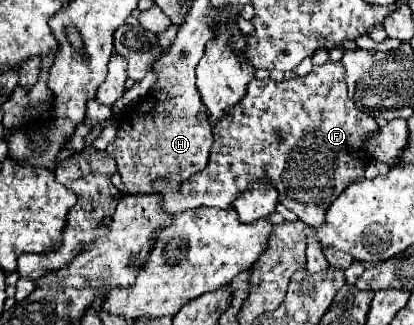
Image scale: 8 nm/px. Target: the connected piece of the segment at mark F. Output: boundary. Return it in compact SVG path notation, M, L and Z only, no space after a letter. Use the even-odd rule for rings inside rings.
M325 62L321 66L315 66L307 76L275 82L271 78L257 80L253 78L247 86L247 94L225 116L225 120L217 122L217 128L213 128L213 146L209 164L199 174L193 174L189 180L181 184L177 192L169 190L165 192L165 210L179 214L185 210L193 210L199 206L213 206L213 208L231 208L233 200L239 192L245 192L249 184L255 182L267 182L279 192L279 202L293 210L299 220L303 220L307 226L317 226L321 220L325 220L325 208L333 202L333 196L339 196L351 182L357 182L363 178L367 154L363 152L363 140L377 132L379 126L375 120L359 110L355 102L347 96L345 86L345 70L341 68L341 62ZM295 134L307 134L313 144L297 144L301 136Z

